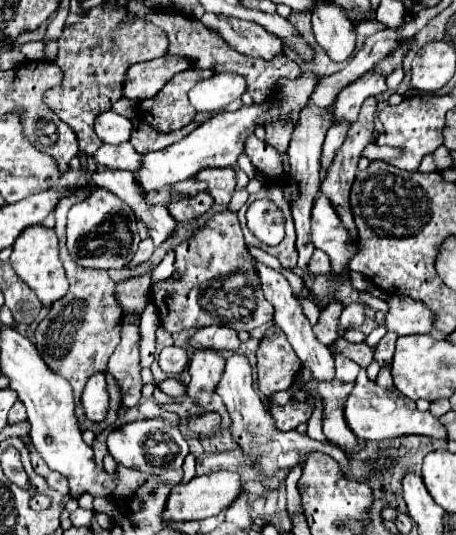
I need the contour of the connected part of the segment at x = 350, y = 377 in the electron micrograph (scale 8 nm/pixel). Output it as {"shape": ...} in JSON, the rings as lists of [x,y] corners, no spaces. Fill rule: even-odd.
{"shape":[[[336,349],[332,351],[332,357],[334,357],[334,367],[336,367],[336,377],[338,377],[340,381],[354,383],[356,377],[358,377],[360,367],[358,367],[354,361],[350,361],[348,357],[342,357]]]}

